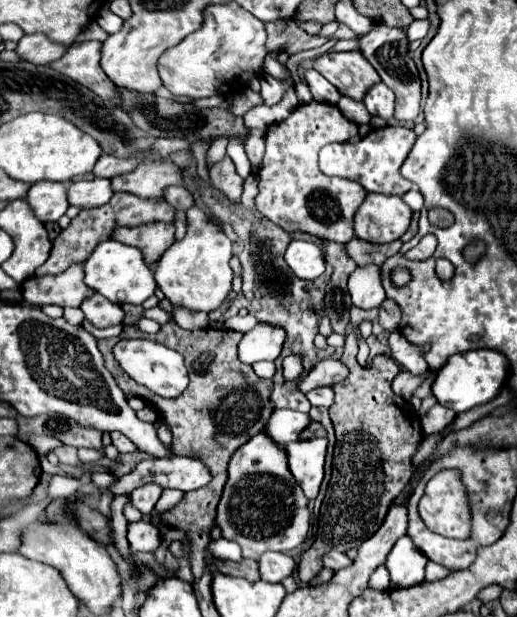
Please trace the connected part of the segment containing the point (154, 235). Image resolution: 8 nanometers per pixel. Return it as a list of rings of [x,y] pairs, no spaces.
[[[151,223],[143,227],[133,227],[133,229],[127,229],[127,227],[115,229],[113,239],[139,247],[145,259],[149,263],[155,263],[167,251],[167,247],[173,245],[175,241],[173,235],[175,235],[173,223]]]

